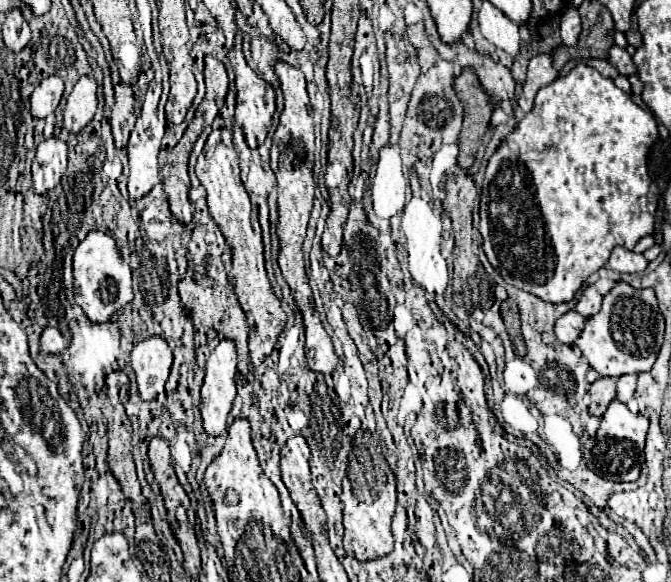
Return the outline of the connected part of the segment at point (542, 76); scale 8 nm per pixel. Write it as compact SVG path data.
M535 55L527 67L527 79L523 85L523 93L517 101L519 107L525 113L529 113L533 109L533 101L535 101L537 91L541 87L553 83L555 79L557 79L557 71L553 69L553 55Z

